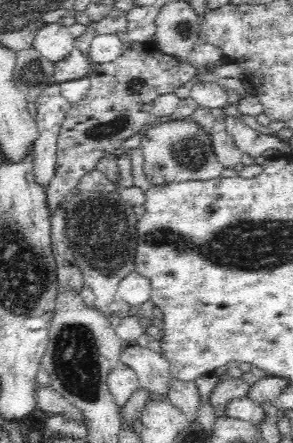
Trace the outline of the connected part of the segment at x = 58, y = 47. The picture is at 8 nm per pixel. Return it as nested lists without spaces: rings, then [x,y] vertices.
[[[59,22],[41,26],[33,41],[33,47],[52,63],[66,59],[76,47],[74,44],[75,38],[69,27],[62,26]]]

